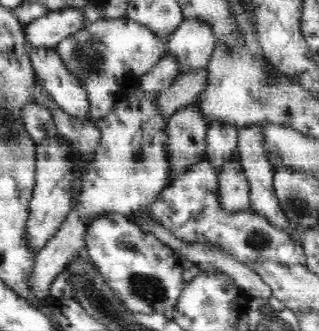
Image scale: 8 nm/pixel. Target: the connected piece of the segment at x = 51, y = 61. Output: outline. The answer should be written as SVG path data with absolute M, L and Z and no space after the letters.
M55 49L30 51L30 60L38 82L67 115L93 121L86 90L63 68Z

